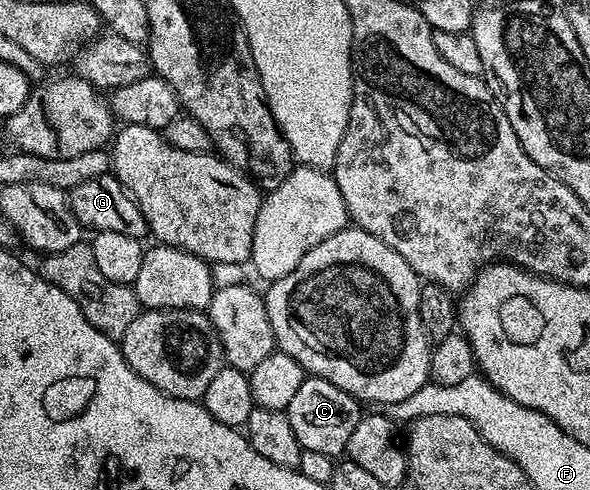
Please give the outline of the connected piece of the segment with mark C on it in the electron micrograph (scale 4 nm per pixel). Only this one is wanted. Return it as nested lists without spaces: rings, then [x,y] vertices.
[[[308,376],[302,388],[294,392],[294,400],[290,400],[286,413],[294,428],[294,436],[298,436],[301,450],[326,452],[326,456],[335,459],[347,451],[350,436],[362,417],[362,406],[354,396],[342,392],[342,388],[321,378]]]

